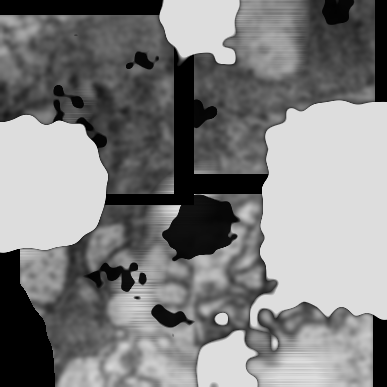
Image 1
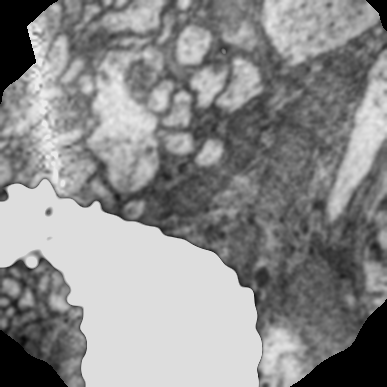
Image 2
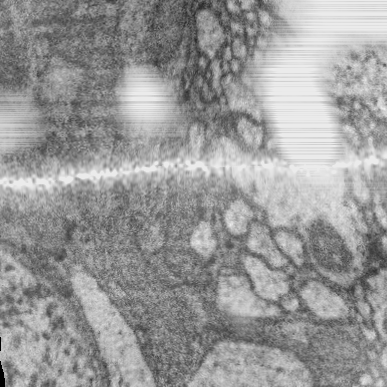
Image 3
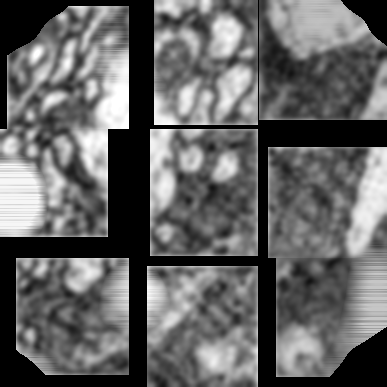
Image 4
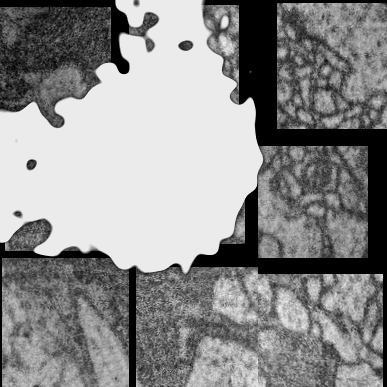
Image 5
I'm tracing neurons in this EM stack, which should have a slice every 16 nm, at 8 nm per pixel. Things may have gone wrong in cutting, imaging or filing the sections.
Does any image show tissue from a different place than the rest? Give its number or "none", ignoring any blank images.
none

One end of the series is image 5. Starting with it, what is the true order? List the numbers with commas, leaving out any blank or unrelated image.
5, 1, 2, 4, 3

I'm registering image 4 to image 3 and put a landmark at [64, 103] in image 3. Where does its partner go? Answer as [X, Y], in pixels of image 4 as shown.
[228, 339]

